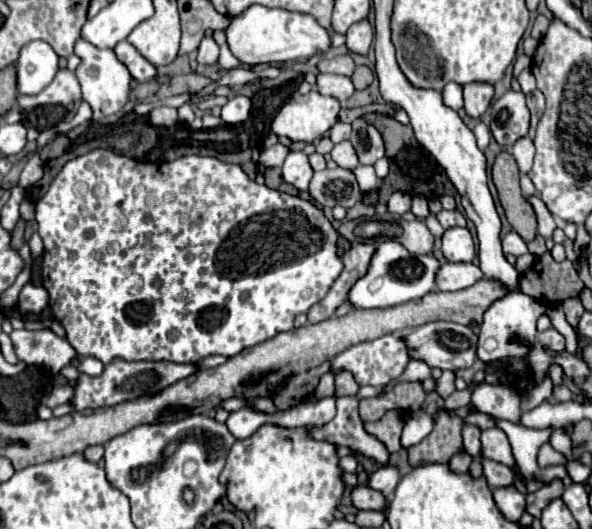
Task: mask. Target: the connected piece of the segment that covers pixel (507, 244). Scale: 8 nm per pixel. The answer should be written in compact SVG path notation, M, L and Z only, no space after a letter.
M509 231L509 233L503 237L501 243L503 243L503 253L511 253L511 255L515 255L515 257L527 253L525 241L523 241L515 231Z

